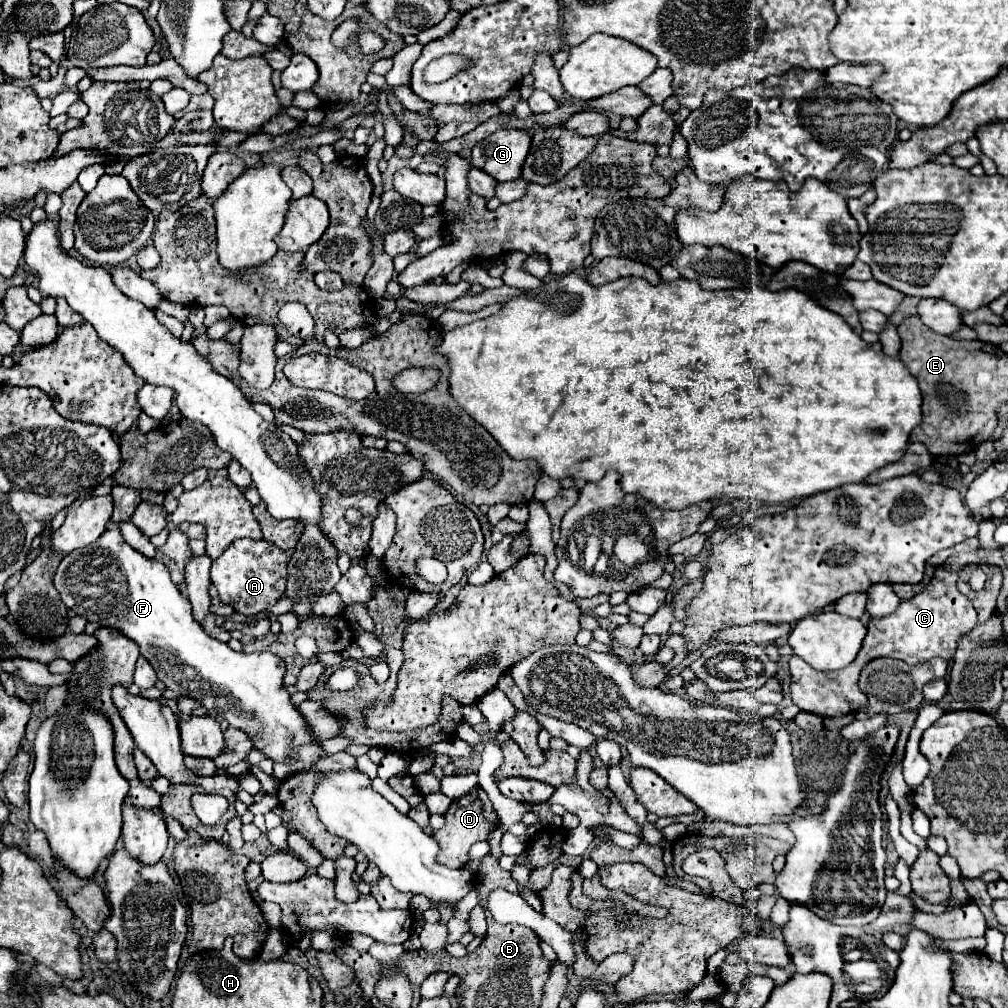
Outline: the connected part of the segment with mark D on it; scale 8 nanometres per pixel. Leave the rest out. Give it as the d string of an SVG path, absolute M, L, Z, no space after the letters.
M478 786L473 788L469 794L453 800L451 808L445 814L445 826L439 830L433 830L433 840L437 840L441 852L437 860L445 864L447 868L463 868L467 864L467 852L477 840L487 840L487 836L497 826L497 814L491 806L489 796Z

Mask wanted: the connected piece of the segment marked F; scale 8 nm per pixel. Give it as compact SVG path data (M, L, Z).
M111 528L103 532L93 544L67 554L55 572L55 588L73 614L87 618L89 622L99 622L101 626L117 628L125 636L135 640L141 646L141 654L149 660L159 680L165 682L167 688L171 688L179 696L197 700L207 710L215 710L221 718L225 718L229 726L243 730L253 742L253 748L273 764L295 760L299 764L295 766L297 772L315 772L313 766L319 760L327 758L321 742L313 736L299 708L291 702L291 694L285 690L285 662L271 652L235 652L225 642L207 636L201 624L197 624L191 614L191 602L181 596L177 586L171 582L165 564L149 560L141 556L141 552L133 550L123 540L119 528Z

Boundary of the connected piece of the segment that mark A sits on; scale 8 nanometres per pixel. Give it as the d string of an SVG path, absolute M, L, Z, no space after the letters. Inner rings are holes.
M241 538L229 544L211 566L211 582L217 588L219 600L235 612L253 616L281 600L287 584L287 554L269 540Z

